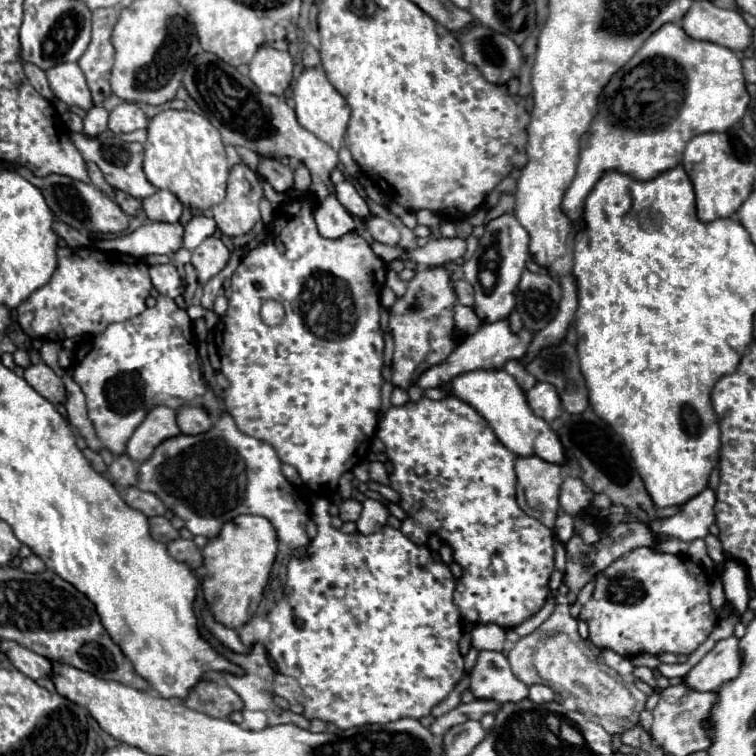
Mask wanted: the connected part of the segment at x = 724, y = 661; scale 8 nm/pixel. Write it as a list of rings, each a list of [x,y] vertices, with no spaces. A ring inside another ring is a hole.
[[[729,637],[719,641],[683,679],[683,685],[695,691],[717,691],[721,683],[731,681],[739,675],[741,653],[737,647],[739,639]]]

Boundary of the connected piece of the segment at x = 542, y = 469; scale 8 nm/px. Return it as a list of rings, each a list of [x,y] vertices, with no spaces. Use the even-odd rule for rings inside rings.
[[[535,455],[515,459],[517,503],[521,509],[553,529],[559,511],[559,487],[563,483],[561,467]]]

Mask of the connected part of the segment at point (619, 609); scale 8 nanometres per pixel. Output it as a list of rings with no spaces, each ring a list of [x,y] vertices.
[[[637,547],[613,561],[595,577],[593,595],[581,607],[581,619],[589,625],[589,641],[595,647],[611,649],[623,657],[633,657],[637,653],[689,655],[709,637],[719,621],[719,615],[709,603],[709,583],[705,571],[687,555],[669,555],[651,547]]]

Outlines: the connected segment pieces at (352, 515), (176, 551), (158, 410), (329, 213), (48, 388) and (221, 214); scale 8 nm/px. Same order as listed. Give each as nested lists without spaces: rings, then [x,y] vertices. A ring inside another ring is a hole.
[[[355,499],[339,503],[339,517],[341,517],[341,521],[357,521],[359,515],[361,515],[361,503],[357,503]]]
[[[173,539],[169,545],[167,545],[167,551],[173,559],[181,561],[181,563],[187,563],[189,567],[197,569],[203,565],[203,555],[201,555],[201,549],[195,547],[193,541],[187,541],[187,539]]]
[[[153,407],[143,423],[135,429],[127,443],[127,455],[133,461],[145,461],[155,451],[155,447],[169,439],[179,435],[179,427],[175,421],[175,411],[169,407]]]
[[[329,195],[329,199],[323,199],[323,203],[317,205],[315,221],[317,221],[319,233],[329,239],[337,239],[349,231],[355,231],[355,223],[351,215],[337,201],[335,195]]]
[[[37,363],[37,365],[29,365],[27,371],[23,373],[25,381],[39,393],[43,395],[47,401],[51,401],[53,405],[57,403],[65,403],[65,385],[63,381],[53,373],[53,369],[49,369],[45,363]]]
[[[237,165],[229,173],[227,197],[223,203],[213,207],[213,219],[219,231],[227,237],[239,237],[253,229],[261,219],[259,201],[263,197],[263,187],[259,175],[247,165]]]

